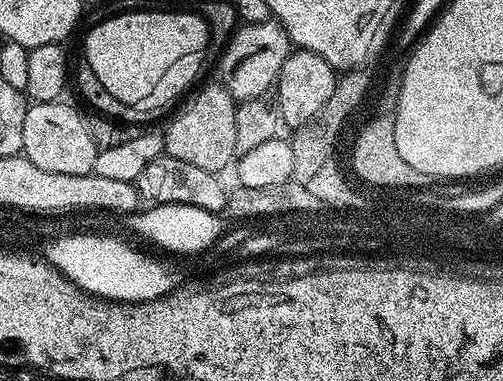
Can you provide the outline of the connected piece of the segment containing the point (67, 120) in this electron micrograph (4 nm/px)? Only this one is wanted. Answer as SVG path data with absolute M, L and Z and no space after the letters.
M62 99L39 101L27 108L22 153L43 171L56 171L56 175L88 175L94 172L98 148L86 126L86 117L64 102Z

